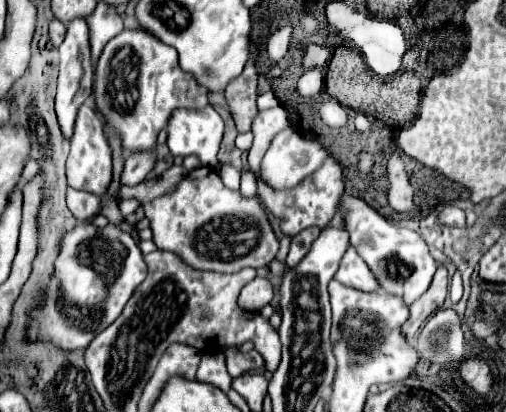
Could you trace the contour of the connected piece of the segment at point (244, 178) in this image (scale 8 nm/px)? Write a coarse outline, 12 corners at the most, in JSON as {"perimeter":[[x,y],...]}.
{"perimeter":[[241,169],[243,195],[255,195],[257,179],[251,169]]}

